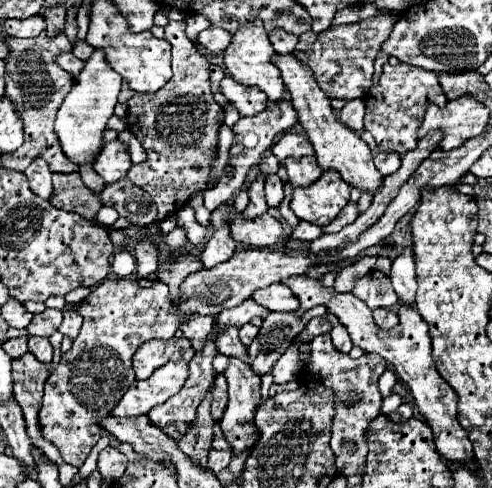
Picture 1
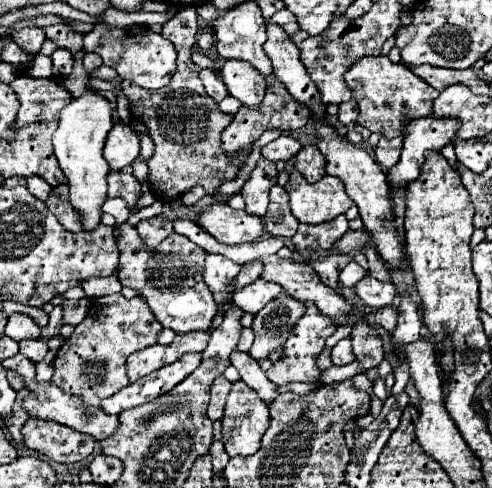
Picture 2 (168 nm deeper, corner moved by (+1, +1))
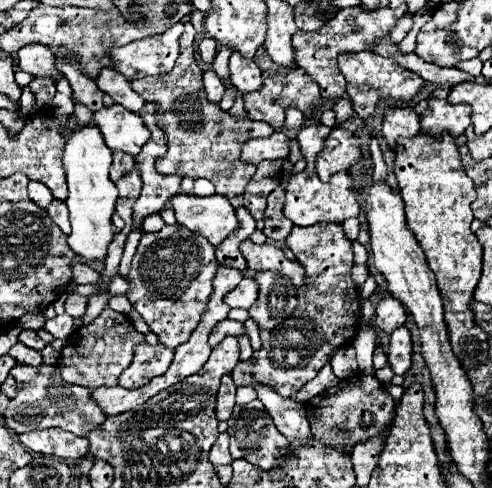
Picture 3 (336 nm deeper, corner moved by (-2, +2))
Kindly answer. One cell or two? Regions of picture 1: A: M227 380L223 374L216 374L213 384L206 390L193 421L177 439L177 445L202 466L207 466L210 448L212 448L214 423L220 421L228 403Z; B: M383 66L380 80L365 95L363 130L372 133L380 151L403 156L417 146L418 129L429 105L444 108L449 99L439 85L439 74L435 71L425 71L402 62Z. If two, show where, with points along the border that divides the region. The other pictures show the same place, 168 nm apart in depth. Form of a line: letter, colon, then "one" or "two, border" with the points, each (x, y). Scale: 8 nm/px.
A: two, border (213, 383), (210, 414), (215, 421)
B: one

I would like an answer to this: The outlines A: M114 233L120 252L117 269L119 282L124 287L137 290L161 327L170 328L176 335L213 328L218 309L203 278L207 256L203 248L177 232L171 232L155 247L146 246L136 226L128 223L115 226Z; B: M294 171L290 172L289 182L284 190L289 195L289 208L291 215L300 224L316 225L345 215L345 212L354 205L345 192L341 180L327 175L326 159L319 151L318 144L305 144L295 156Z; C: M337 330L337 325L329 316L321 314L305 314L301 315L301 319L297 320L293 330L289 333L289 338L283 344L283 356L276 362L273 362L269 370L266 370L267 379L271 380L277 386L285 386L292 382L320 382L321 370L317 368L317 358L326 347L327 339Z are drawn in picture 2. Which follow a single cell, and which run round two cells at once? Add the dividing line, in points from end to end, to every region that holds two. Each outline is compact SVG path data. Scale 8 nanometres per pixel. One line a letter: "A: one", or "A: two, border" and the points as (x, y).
A: one
B: two, border (295, 170), (310, 182), (314, 182), (323, 175), (326, 175)
C: one

